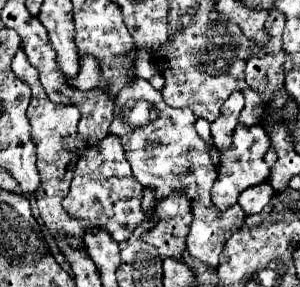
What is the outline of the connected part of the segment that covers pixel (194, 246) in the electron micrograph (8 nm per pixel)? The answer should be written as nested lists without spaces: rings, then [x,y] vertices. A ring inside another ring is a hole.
[[[136,78],[136,82],[132,82],[132,86],[120,90],[120,94],[116,94],[116,116],[110,124],[110,134],[116,134],[122,140],[126,158],[132,164],[132,172],[142,186],[150,184],[156,190],[156,196],[160,200],[172,192],[180,192],[180,194],[188,196],[194,220],[190,224],[190,234],[186,238],[186,244],[194,258],[200,258],[200,262],[202,260],[208,262],[208,266],[216,266],[224,244],[244,223],[244,212],[238,204],[230,206],[224,212],[220,212],[212,204],[210,190],[212,190],[212,184],[214,184],[218,172],[210,160],[208,144],[194,130],[194,122],[196,122],[196,116],[192,114],[192,110],[168,106],[164,102],[160,90],[152,88],[150,82]],[[140,98],[150,104],[152,118],[146,126],[132,130],[132,126],[122,118],[122,108],[126,106],[128,100],[140,100]]]

